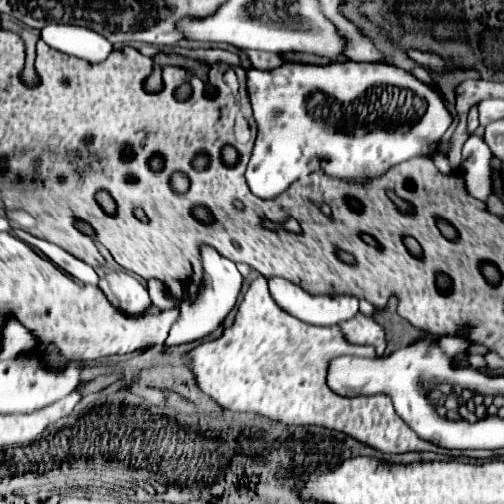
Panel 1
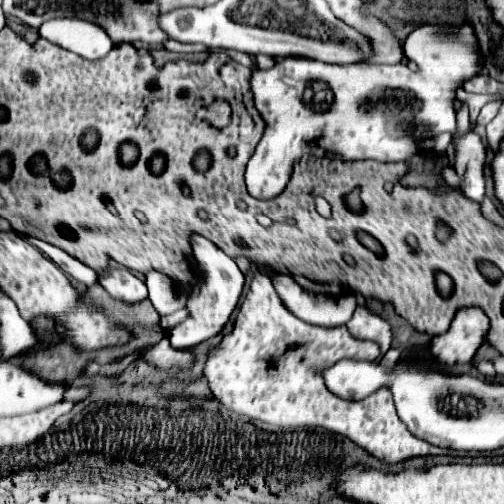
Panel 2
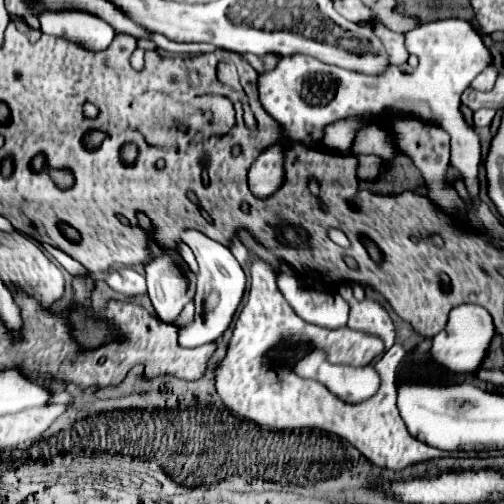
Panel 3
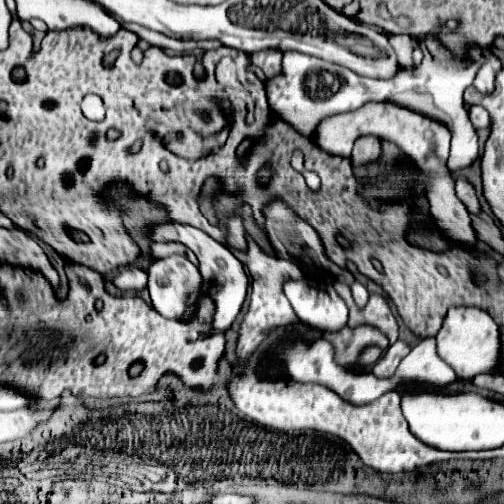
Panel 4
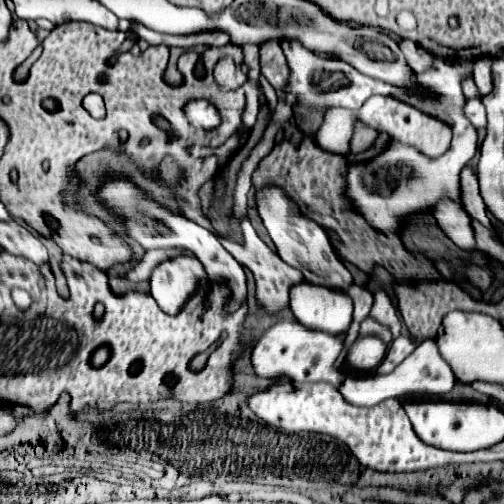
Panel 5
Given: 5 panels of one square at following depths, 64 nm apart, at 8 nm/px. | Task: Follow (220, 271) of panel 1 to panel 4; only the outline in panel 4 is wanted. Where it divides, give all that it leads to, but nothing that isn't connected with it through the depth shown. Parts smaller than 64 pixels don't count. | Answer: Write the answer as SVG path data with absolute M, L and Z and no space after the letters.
M162 222L162 224L152 226L148 236L152 242L180 242L198 256L198 267L202 275L199 298L206 294L212 296L212 300L216 302L214 332L224 332L226 328L230 328L230 324L234 322L241 310L249 285L249 278L240 260L224 244L216 242L212 236L208 236L206 232L202 232L194 226L186 226L186 224L178 224L178 222Z

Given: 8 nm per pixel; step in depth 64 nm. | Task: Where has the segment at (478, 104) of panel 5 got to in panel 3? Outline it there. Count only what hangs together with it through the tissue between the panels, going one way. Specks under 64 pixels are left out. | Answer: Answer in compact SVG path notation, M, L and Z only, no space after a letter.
M480 108L474 112L474 126L478 126L478 128L490 126L492 118L494 118L494 112L490 108Z

